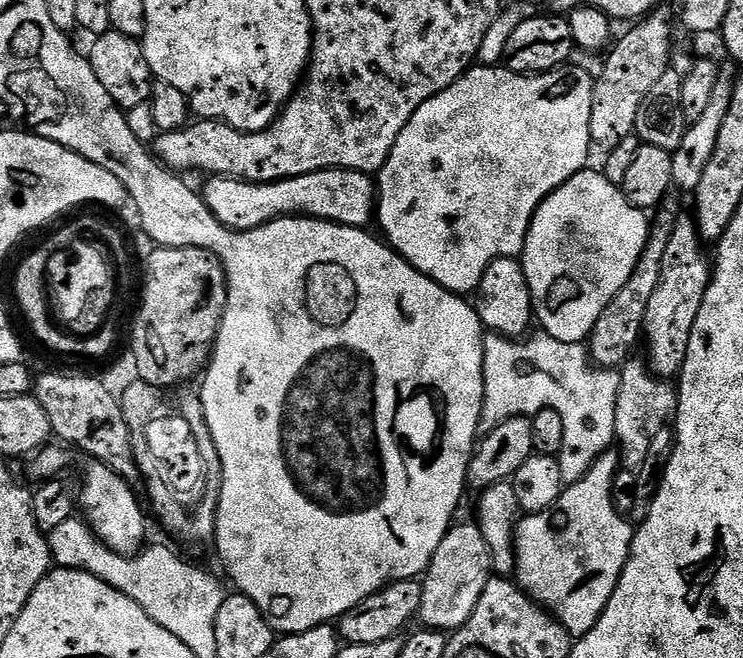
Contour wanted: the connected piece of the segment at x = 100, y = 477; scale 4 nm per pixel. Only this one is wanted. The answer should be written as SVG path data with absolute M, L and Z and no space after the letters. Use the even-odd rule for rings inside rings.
M99 462L89 463L84 472L84 484L79 485L78 500L85 508L83 519L90 525L97 541L123 556L134 556L145 547L144 508L136 501L133 485L122 479L117 472Z

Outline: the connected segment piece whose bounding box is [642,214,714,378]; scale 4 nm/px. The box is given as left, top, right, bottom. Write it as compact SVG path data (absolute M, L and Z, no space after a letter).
M685 214L674 226L674 234L670 234L670 242L662 257L662 278L658 278L658 286L650 297L650 306L646 306L644 319L643 347L648 347L646 363L655 376L661 378L679 377L682 366L686 362L686 350L690 350L690 330L694 330L694 322L698 318L698 310L702 310L702 298L706 298L706 290L712 282L713 261L704 253L705 241L700 239L700 230L691 215Z

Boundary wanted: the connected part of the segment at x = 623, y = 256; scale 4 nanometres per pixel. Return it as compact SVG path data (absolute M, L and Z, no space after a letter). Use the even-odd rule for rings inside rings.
M585 170L574 174L574 178L570 178L562 186L558 186L558 190L554 190L542 201L534 214L530 230L526 234L526 242L522 253L526 282L530 286L530 294L532 295L532 311L535 323L544 327L541 328L543 335L558 338L558 342L566 342L567 344L584 344L591 336L594 330L594 322L598 322L598 318L602 318L602 310L606 310L606 306L610 306L610 298L614 298L614 294L618 294L618 290L622 290L622 286L626 286L626 282L630 278L630 274L634 272L634 266L638 264L638 258L642 256L642 250L648 241L649 213L628 204L627 198L625 198L621 189L617 185L611 184L604 177L603 171L592 171Z

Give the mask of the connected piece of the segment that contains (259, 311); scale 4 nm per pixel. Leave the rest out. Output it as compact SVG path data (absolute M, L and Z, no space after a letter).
M285 216L278 220L271 220L269 224L263 224L261 228L255 228L249 232L232 232L230 246L225 247L222 257L224 279L228 282L228 301L206 371L202 376L204 389L198 392L200 405L204 407L204 421L214 438L214 446L218 450L220 459L220 495L216 502L214 545L216 544L217 550L220 551L220 560L224 563L229 578L240 587L237 588L239 595L250 598L250 602L254 602L254 606L262 610L273 633L276 634L305 632L323 624L332 624L339 621L340 617L345 616L350 610L354 610L354 606L358 606L366 598L387 588L389 584L398 580L414 580L423 577L434 558L434 550L438 550L438 542L442 542L442 538L457 519L456 507L459 506L460 499L464 496L464 488L466 489L468 484L468 463L472 461L472 454L478 443L480 415L484 401L484 338L486 335L486 329L480 322L479 314L471 303L468 305L464 301L467 299L463 295L447 292L431 278L423 276L413 264L406 263L383 239L375 240L370 233L371 231L363 228L333 224L330 220Z

